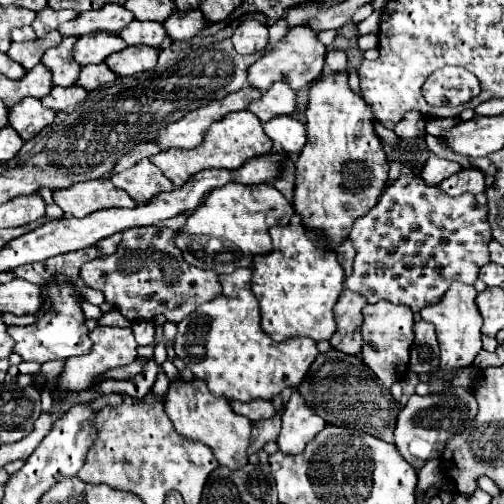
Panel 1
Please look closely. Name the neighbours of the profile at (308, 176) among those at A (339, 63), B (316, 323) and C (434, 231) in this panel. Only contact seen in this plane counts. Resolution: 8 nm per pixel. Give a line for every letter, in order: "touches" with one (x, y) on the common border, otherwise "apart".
A: touches (334, 73)
B: touches (326, 237)
C: touches (369, 210)

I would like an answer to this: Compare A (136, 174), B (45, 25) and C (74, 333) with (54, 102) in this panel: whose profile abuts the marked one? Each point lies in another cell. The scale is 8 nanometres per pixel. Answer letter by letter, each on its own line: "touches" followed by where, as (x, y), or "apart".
A: apart
B: apart
C: apart

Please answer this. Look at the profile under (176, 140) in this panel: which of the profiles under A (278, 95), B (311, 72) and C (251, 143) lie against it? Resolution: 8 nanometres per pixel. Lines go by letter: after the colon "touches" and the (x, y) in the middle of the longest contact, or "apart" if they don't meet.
A: touches (255, 100)
B: touches (255, 87)
C: touches (205, 134)

